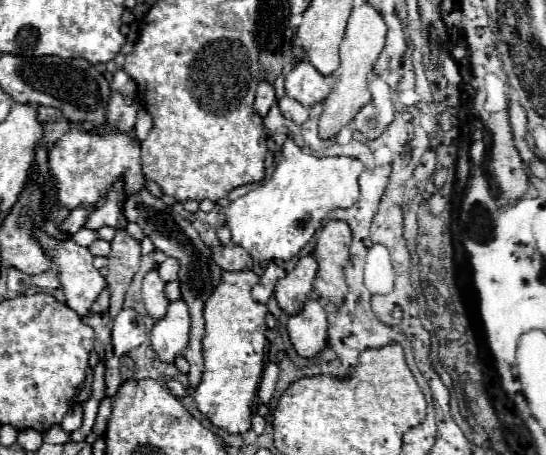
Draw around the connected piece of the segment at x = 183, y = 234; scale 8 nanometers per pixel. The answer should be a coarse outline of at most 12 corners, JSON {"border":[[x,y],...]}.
{"border":[[147,189],[119,209],[157,251],[179,261],[191,313],[189,387],[203,373],[203,307],[221,267],[191,221]]}

